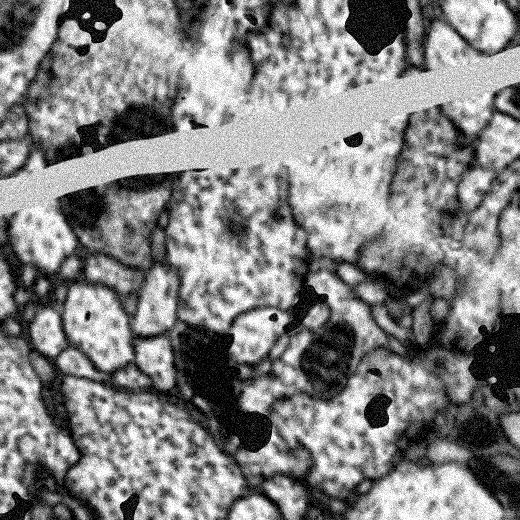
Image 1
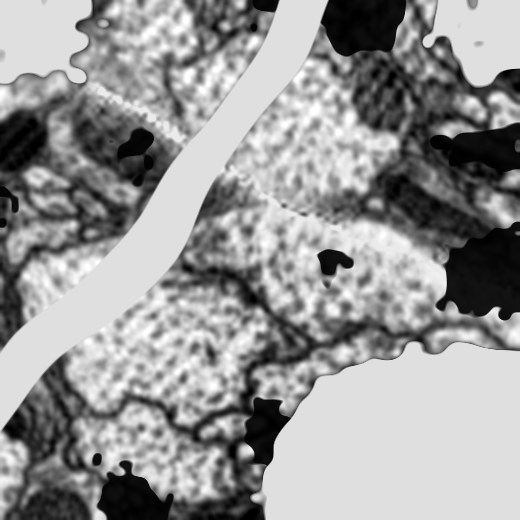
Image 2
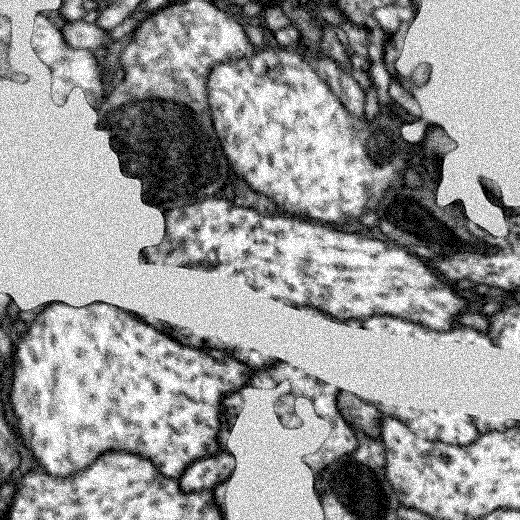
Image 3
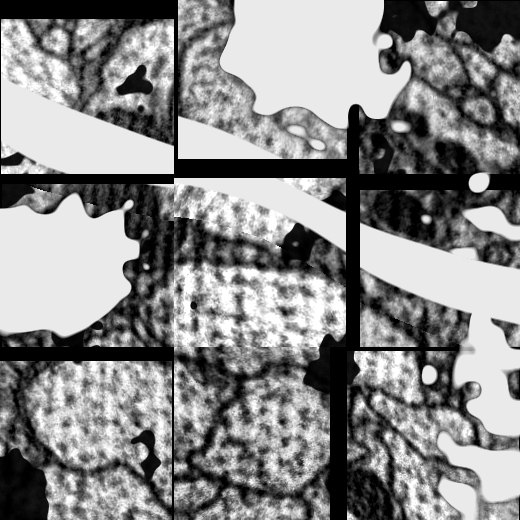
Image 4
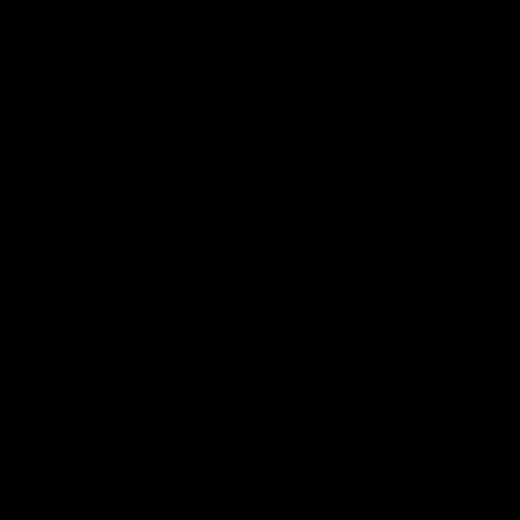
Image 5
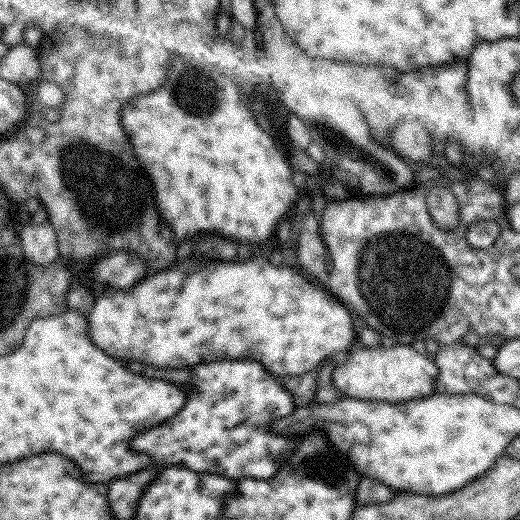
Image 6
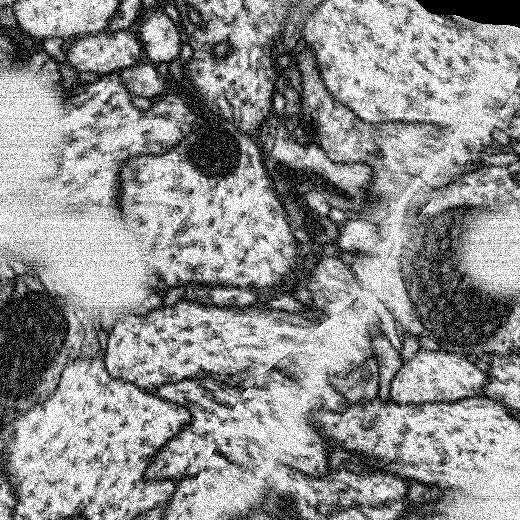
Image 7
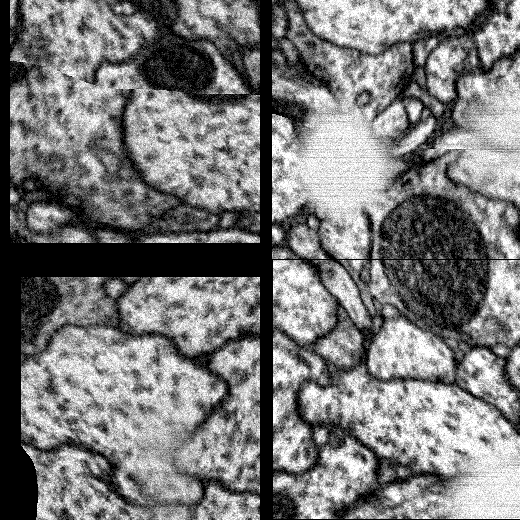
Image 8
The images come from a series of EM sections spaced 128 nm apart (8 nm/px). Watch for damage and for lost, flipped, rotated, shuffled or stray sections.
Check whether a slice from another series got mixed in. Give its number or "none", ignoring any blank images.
1

